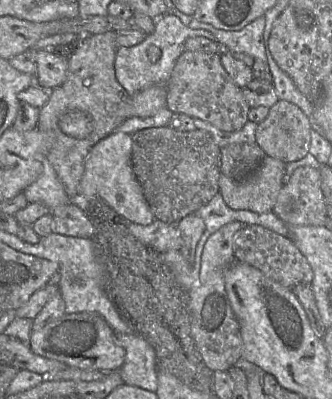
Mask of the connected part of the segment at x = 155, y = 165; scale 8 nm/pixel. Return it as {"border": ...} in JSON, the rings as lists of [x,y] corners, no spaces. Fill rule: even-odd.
{"border":[[[164,126],[142,129],[131,137],[132,169],[155,220],[177,224],[219,192],[220,148],[208,132],[198,128],[181,132]]]}

